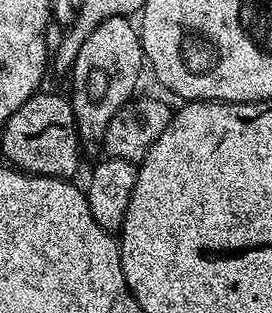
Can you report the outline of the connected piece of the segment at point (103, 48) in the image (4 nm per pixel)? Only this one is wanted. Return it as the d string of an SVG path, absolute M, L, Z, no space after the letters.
M126 16L104 19L80 46L73 62L73 95L69 100L75 113L77 134L86 142L102 140L111 117L134 96L134 89L144 66L140 32Z

